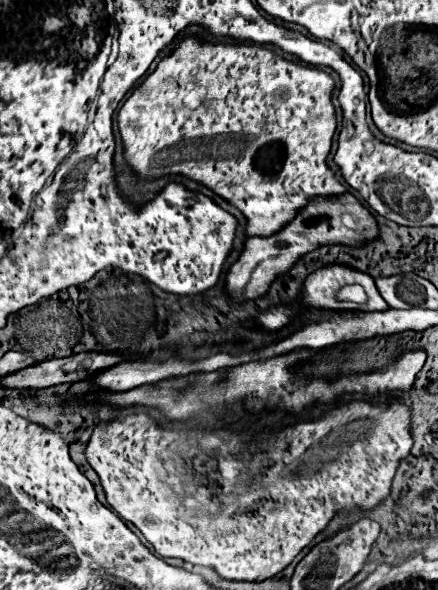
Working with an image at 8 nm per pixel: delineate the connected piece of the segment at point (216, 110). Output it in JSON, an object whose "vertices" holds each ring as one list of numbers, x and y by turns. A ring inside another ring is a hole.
{"vertices":[[188,35,132,91,132,95,126,99,126,103,118,111,118,131,120,131,122,147,124,147,124,161,140,179,160,179,166,175,180,175,180,177,192,179,192,181,212,189,216,195,220,195,222,199,226,199,228,203,232,203,234,207,238,207,242,211,242,215,246,217,246,237,252,237,252,235,268,237,268,235,284,229,284,225,288,225,288,221,292,221,292,217,296,217,296,213,300,209,304,209,310,201,314,201,318,197,324,197,324,199,340,197,346,193,346,187,334,179,332,169,326,165,326,157,330,153,332,137,334,137,334,131,338,125,336,123,336,109,332,105,332,91,334,91,334,79,328,73,314,69,310,65,298,63,298,61,286,59,282,55,276,55,274,51,270,51,262,45,212,43,212,41,202,41,196,35]]}

